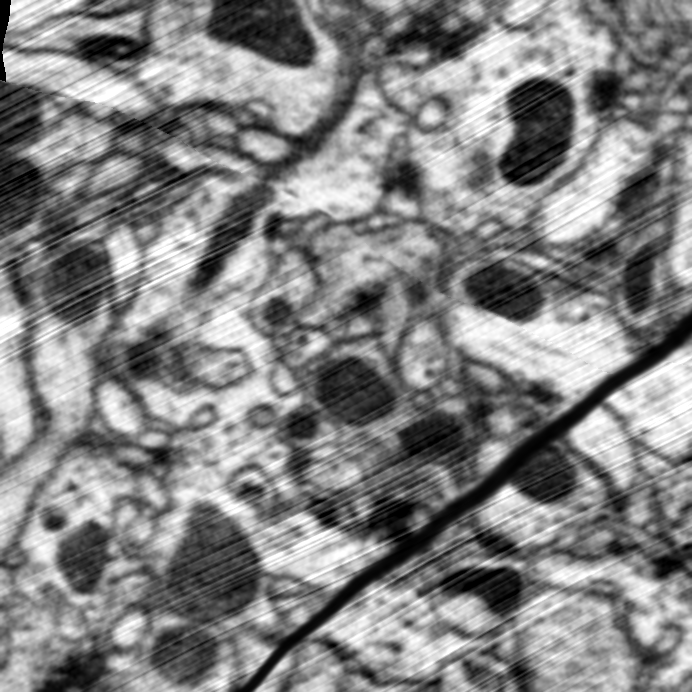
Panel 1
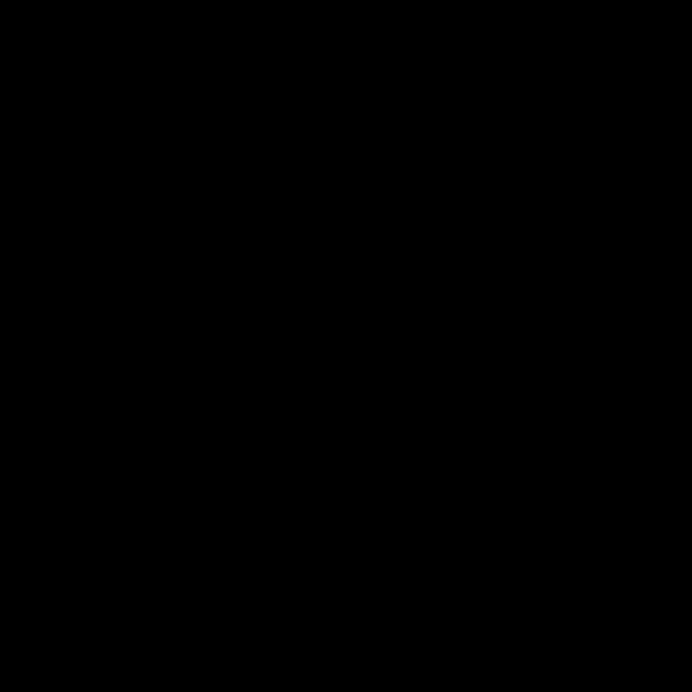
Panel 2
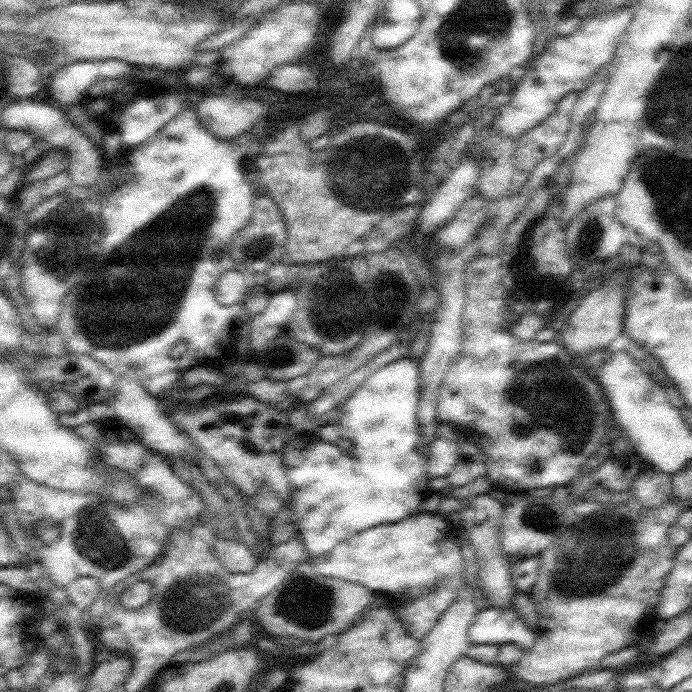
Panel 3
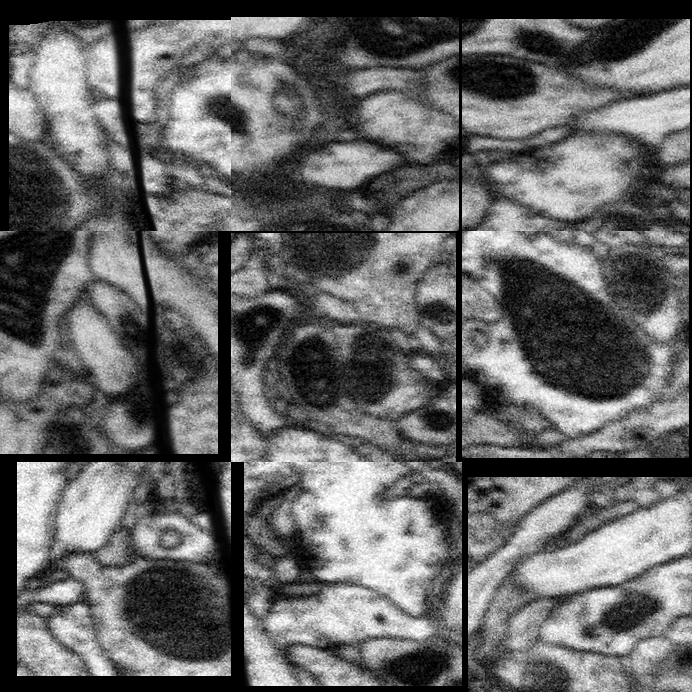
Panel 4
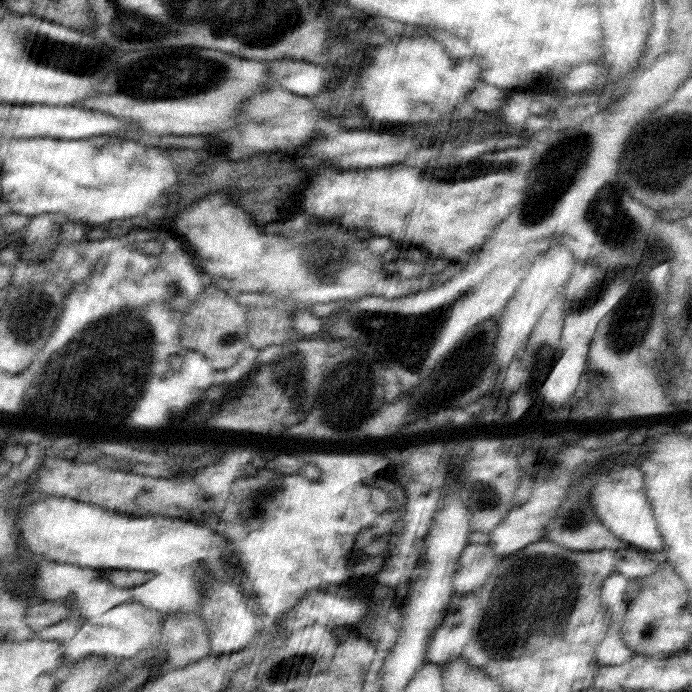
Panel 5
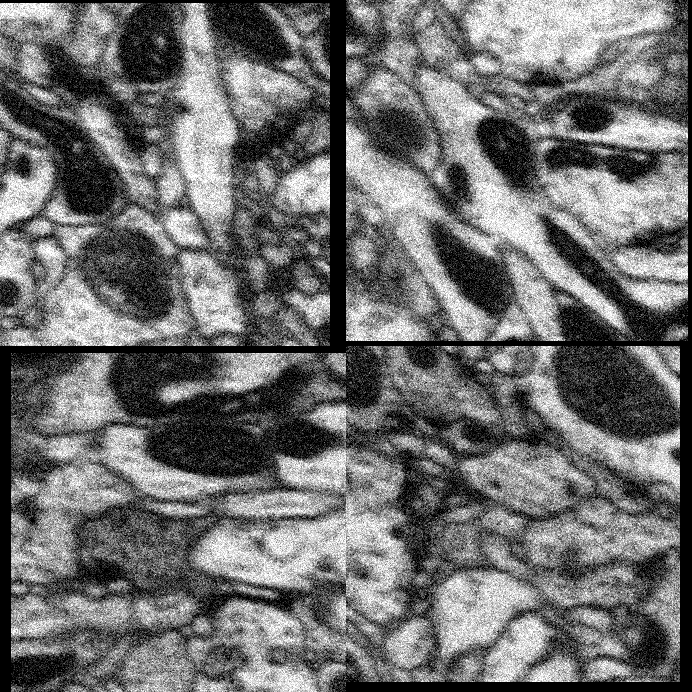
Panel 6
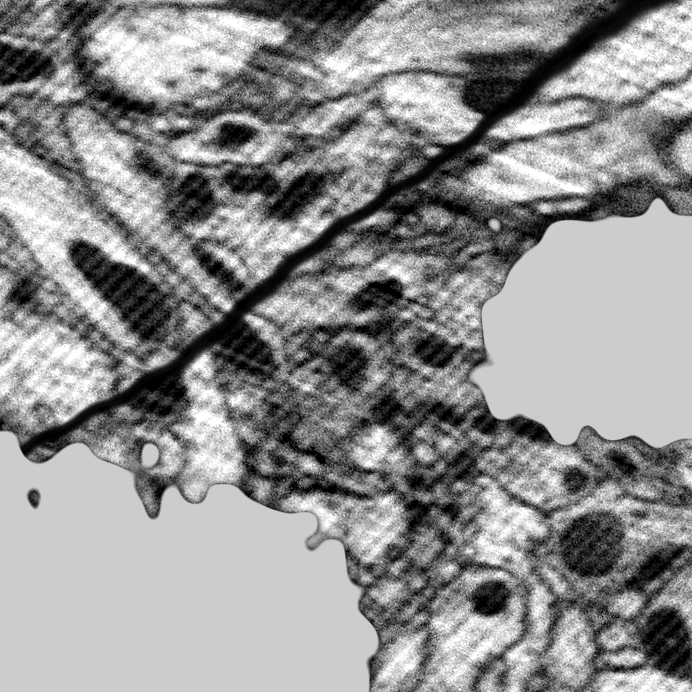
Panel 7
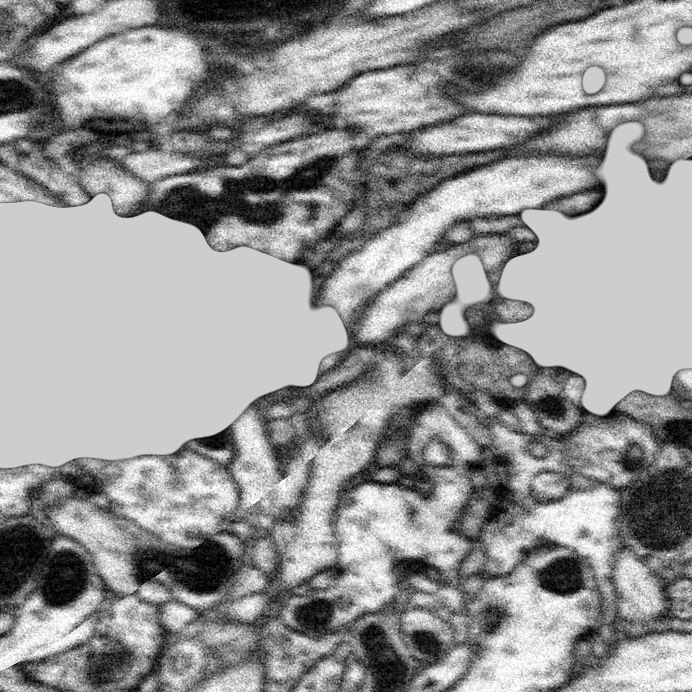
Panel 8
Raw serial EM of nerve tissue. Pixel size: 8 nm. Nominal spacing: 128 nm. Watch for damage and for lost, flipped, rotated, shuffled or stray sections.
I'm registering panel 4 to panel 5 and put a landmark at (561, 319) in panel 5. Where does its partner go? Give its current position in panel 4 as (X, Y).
(118, 321)

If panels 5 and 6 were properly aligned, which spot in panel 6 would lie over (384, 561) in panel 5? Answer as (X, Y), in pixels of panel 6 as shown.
(271, 229)

